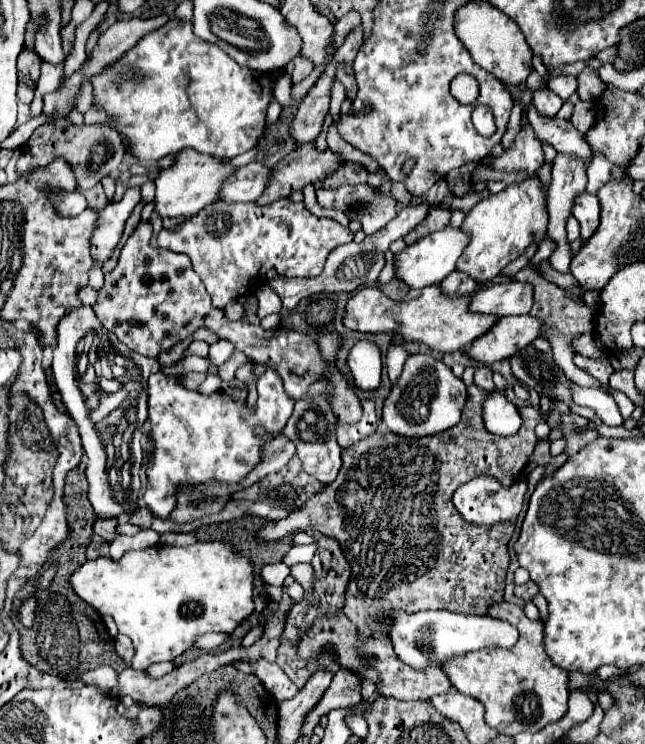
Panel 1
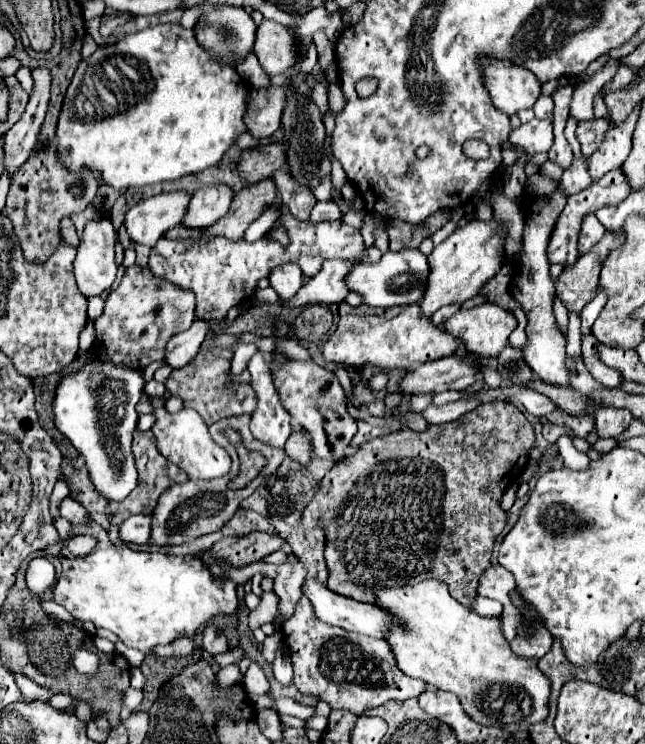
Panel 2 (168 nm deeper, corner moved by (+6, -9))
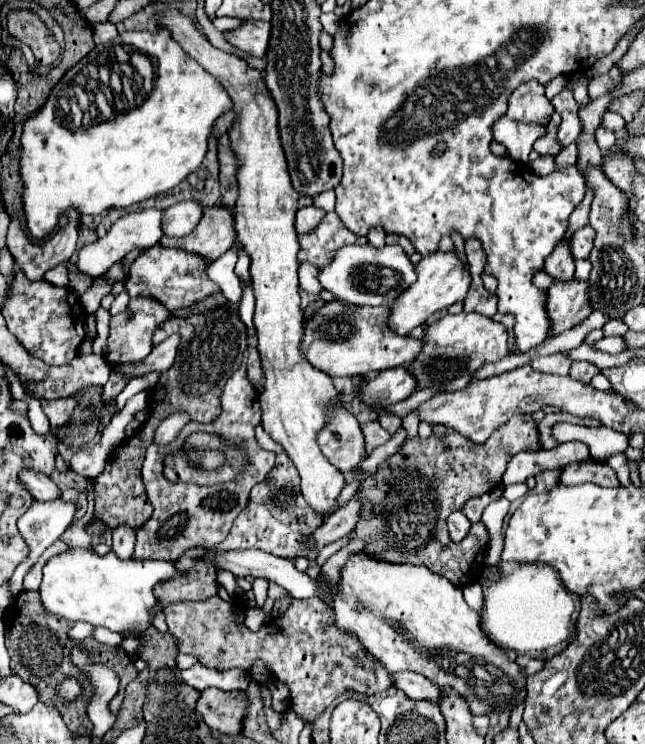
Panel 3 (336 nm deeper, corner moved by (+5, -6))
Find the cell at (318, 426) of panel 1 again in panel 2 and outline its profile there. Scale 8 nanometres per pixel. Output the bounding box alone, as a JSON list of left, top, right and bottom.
[284,432,310,466]

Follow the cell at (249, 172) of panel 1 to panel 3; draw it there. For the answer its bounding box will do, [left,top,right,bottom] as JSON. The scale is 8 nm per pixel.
[163,201,203,237]

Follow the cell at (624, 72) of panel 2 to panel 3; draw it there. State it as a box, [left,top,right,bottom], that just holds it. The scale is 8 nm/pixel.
[555,141,577,171]

